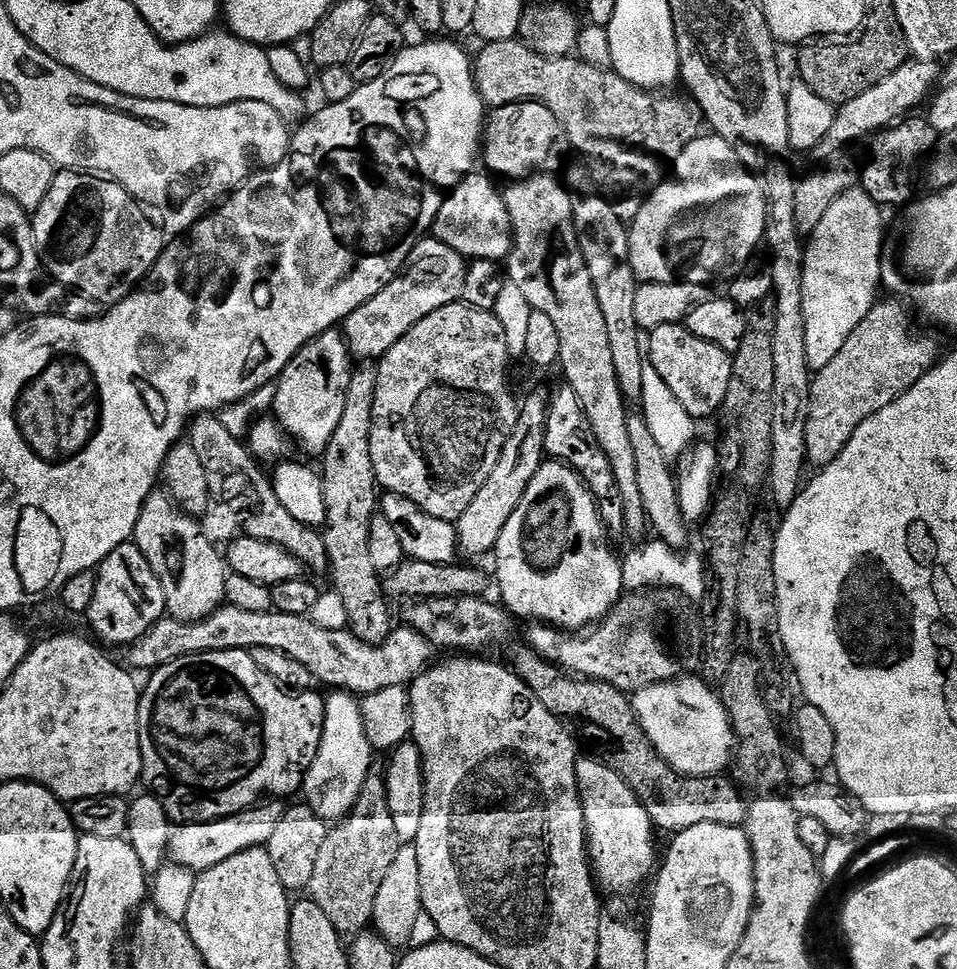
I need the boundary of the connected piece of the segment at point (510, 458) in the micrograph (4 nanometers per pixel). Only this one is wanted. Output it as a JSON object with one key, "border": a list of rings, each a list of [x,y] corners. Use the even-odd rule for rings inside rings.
{"border":[[[536,388],[528,397],[523,397],[520,413],[514,422],[514,430],[510,430],[510,438],[506,438],[506,446],[502,446],[502,454],[498,458],[498,466],[494,466],[494,474],[486,478],[486,486],[474,494],[474,502],[466,506],[466,514],[455,521],[456,539],[472,556],[484,556],[495,549],[498,538],[506,522],[510,522],[510,514],[518,510],[522,498],[526,494],[526,486],[534,479],[534,474],[546,463],[546,418],[548,417],[549,389]]]}

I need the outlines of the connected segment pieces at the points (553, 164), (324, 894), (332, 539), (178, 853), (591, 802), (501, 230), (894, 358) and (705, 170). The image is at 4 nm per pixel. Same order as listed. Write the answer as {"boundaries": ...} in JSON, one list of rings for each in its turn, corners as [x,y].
{"boundaries":[[[[527,100],[491,109],[482,137],[482,164],[489,168],[487,171],[493,177],[505,176],[505,181],[515,182],[527,180],[529,176],[559,173],[559,168],[565,167],[567,152],[570,152],[570,145],[566,130],[562,130],[562,122],[558,122],[546,106]]],[[[373,767],[362,784],[362,794],[350,815],[329,827],[306,890],[326,913],[326,918],[330,918],[341,938],[353,938],[369,931],[378,889],[382,887],[394,858],[398,858],[401,842],[398,830],[394,830],[394,814],[390,814],[390,802],[386,798],[384,773],[383,767]]],[[[360,366],[353,371],[350,378],[350,390],[346,390],[346,407],[342,418],[334,429],[334,438],[330,438],[330,446],[326,446],[322,457],[322,475],[324,477],[324,493],[326,494],[326,522],[322,529],[326,550],[331,587],[338,594],[342,594],[342,602],[346,602],[348,628],[362,642],[367,644],[381,644],[390,638],[394,631],[390,601],[384,595],[384,585],[370,558],[370,526],[378,515],[378,485],[374,474],[374,462],[370,459],[370,430],[374,426],[374,390],[378,386],[378,374],[372,366]]],[[[272,798],[269,801],[269,804],[257,802],[251,808],[221,820],[173,827],[167,853],[171,863],[199,874],[226,862],[226,858],[234,858],[234,854],[242,854],[242,850],[265,847],[274,835],[278,822],[282,822],[282,814],[286,807],[283,799]]],[[[588,754],[581,755],[576,761],[576,781],[584,811],[584,832],[588,835],[588,858],[592,861],[592,870],[599,887],[605,893],[617,892],[618,895],[624,896],[627,892],[634,891],[643,880],[651,881],[658,868],[658,852],[656,856],[658,832],[650,814],[634,794],[631,786],[617,772],[610,770],[610,766]]],[[[469,174],[453,188],[442,202],[442,210],[438,210],[438,218],[434,225],[435,239],[467,258],[474,260],[503,261],[512,249],[512,223],[506,210],[506,202],[501,189],[491,184],[487,175]]],[[[888,299],[892,300],[873,303],[870,314],[858,322],[854,334],[846,338],[846,346],[838,350],[838,358],[813,375],[809,421],[806,422],[807,463],[813,469],[819,470],[834,462],[846,442],[850,442],[854,430],[858,430],[870,414],[878,414],[878,410],[906,394],[906,390],[941,359],[939,342],[932,336],[912,332],[907,310],[896,301],[899,299]]],[[[702,134],[682,154],[676,159],[675,164],[670,169],[670,175],[648,195],[648,201],[638,210],[638,218],[630,221],[628,228],[628,241],[630,242],[630,262],[634,266],[634,274],[640,282],[683,282],[685,284],[711,285],[711,280],[715,276],[720,276],[731,264],[735,266],[743,265],[753,259],[756,247],[761,247],[764,238],[764,227],[768,221],[766,214],[766,198],[762,194],[762,186],[758,186],[756,179],[750,175],[742,166],[740,159],[734,154],[734,150],[720,136],[715,134]]]]}

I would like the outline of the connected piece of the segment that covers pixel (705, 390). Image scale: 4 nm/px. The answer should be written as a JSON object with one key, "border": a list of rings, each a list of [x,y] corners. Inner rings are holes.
{"border":[[[683,323],[663,324],[658,326],[658,330],[648,333],[649,348],[646,351],[646,358],[653,364],[662,382],[670,386],[670,391],[674,393],[674,398],[682,402],[686,414],[690,414],[693,420],[703,422],[707,416],[712,416],[721,411],[724,407],[726,390],[730,390],[730,378],[732,374],[733,357],[726,350],[714,346],[714,342],[706,342],[702,338],[695,336]]]}

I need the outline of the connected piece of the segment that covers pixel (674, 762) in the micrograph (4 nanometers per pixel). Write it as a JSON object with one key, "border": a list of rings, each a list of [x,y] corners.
{"border":[[[685,675],[683,678],[677,678],[667,684],[651,684],[645,688],[640,688],[631,697],[632,708],[636,711],[636,721],[642,726],[642,730],[646,734],[648,741],[652,743],[652,748],[657,754],[663,758],[670,767],[676,772],[681,772],[683,776],[715,776],[725,771],[724,767],[731,765],[734,760],[734,749],[738,743],[738,737],[732,731],[732,723],[728,717],[728,712],[724,709],[724,704],[720,701],[717,689],[713,685],[705,682],[703,679]]]}

